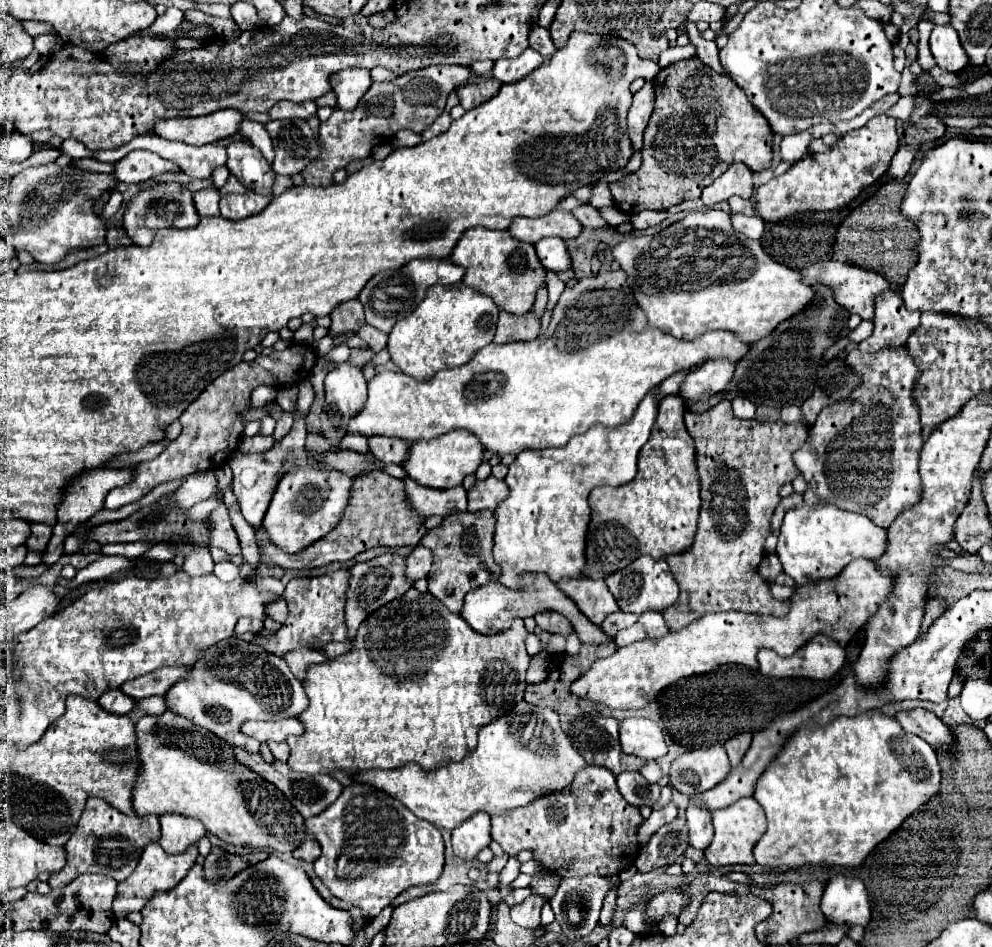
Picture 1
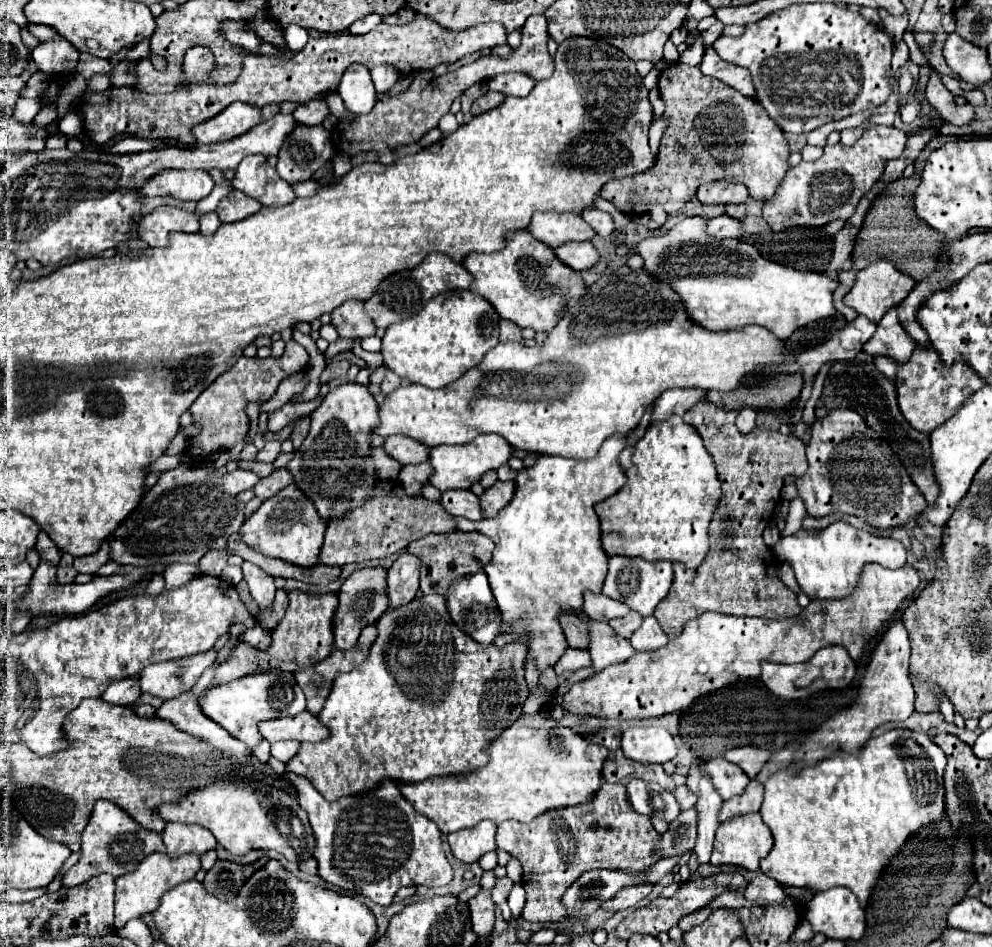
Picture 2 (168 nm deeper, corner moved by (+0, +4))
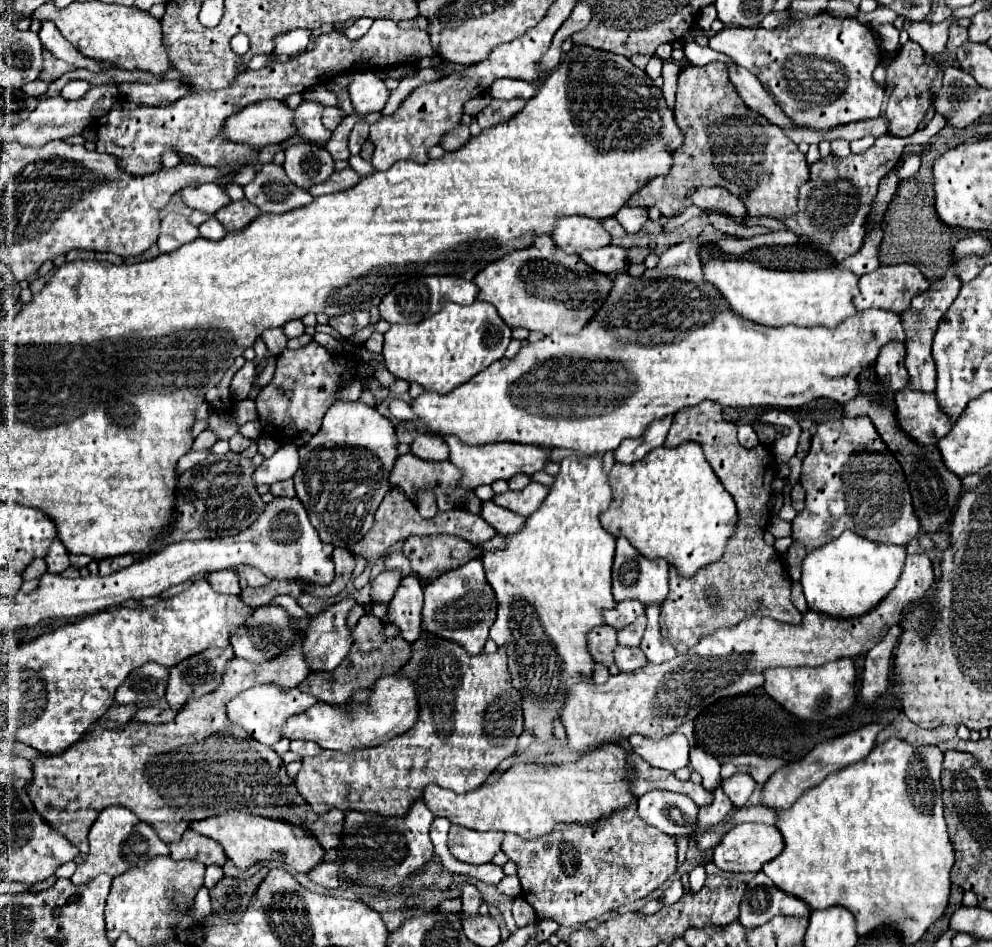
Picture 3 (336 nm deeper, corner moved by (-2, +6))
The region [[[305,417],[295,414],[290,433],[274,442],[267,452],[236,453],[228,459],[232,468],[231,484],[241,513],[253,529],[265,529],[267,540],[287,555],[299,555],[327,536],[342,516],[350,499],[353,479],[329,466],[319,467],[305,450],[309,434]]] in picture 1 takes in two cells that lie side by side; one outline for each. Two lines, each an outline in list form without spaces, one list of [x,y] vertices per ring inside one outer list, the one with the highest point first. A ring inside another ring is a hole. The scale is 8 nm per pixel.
[[[295,414],[290,433],[284,436],[282,440],[274,442],[270,450],[261,453],[244,453],[236,450],[236,453],[227,461],[234,475],[231,484],[234,496],[238,500],[243,518],[253,529],[261,528],[263,517],[268,511],[270,501],[280,480],[288,472],[303,468],[313,462],[312,456],[308,455],[305,450],[305,441],[309,434],[305,424],[305,417]]]
[[[314,461],[288,472],[278,483],[262,520],[261,528],[265,529],[267,540],[287,555],[301,554],[317,540],[327,536],[338,524],[343,508],[350,499],[352,484],[353,479],[346,474],[329,466],[322,469]]]

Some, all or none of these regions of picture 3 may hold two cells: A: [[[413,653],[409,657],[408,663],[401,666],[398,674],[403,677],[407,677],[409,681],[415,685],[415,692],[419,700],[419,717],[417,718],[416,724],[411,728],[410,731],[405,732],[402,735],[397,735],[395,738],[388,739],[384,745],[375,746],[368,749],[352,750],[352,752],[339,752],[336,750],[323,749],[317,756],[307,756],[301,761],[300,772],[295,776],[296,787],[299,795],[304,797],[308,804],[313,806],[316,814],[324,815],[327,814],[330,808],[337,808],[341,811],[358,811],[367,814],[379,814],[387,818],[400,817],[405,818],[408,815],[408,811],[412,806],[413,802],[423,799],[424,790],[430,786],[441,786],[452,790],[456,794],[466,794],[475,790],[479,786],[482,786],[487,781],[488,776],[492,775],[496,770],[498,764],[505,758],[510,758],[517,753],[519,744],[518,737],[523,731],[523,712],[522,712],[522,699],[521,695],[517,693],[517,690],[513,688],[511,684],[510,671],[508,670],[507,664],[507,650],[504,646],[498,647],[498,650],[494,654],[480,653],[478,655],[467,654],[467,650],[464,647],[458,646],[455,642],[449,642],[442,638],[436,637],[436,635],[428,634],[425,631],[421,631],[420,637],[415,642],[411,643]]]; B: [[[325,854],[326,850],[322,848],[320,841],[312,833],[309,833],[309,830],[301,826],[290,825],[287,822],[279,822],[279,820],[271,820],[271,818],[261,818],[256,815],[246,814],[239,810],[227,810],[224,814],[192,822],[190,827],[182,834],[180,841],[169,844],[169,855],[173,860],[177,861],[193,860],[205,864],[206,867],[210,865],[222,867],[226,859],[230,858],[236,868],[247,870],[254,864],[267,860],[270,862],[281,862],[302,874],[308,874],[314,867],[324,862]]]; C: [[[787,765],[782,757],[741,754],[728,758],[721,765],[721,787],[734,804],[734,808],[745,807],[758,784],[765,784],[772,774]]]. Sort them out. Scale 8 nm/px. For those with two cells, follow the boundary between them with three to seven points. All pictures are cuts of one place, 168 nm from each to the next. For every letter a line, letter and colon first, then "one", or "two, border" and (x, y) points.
A: one
B: two, border (190, 826), (201, 835), (217, 841), (227, 857)
C: two, border (721, 781), (735, 773), (743, 772), (756, 783)

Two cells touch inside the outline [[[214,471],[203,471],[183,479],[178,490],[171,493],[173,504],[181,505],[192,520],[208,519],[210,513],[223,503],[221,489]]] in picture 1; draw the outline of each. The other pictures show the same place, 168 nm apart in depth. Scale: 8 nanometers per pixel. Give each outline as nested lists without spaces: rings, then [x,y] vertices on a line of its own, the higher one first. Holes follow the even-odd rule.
[[[203,471],[183,479],[180,488],[171,493],[173,504],[181,505],[188,511],[191,506],[219,495],[221,489],[218,488],[218,480],[214,473],[214,471]]]
[[[219,494],[213,497],[213,499],[191,506],[191,508],[187,511],[187,517],[192,520],[208,519],[210,513],[212,513],[218,505],[221,505],[221,503],[223,503],[223,498],[222,495]]]

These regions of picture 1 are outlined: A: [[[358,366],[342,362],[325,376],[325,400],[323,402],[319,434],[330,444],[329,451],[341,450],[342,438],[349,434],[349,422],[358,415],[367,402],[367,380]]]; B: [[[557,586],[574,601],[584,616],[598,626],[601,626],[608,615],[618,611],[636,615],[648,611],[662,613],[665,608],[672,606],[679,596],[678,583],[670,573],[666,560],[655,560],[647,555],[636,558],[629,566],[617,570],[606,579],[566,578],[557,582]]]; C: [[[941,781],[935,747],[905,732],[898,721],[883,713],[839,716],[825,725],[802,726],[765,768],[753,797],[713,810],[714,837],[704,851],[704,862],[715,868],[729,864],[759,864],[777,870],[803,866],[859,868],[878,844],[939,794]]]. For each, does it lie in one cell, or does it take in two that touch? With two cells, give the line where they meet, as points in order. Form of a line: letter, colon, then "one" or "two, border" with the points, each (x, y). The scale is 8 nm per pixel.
A: one
B: two, border (605, 579), (604, 583), (620, 610)
C: two, border (753, 796), (763, 810), (766, 819), (766, 828), (752, 850), (753, 857), (757, 863)

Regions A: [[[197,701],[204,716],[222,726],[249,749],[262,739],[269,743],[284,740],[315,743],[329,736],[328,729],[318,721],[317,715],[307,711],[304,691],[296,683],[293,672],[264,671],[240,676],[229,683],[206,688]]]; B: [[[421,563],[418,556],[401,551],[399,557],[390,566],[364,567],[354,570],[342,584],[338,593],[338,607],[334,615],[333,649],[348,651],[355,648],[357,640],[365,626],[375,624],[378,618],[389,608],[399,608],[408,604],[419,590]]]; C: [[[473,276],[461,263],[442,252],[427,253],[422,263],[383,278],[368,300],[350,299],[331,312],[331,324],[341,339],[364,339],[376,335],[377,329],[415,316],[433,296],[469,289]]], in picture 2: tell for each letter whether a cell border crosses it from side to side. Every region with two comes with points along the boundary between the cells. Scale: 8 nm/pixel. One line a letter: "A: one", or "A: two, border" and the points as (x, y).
A: two, border (306, 711), (303, 710), (294, 715), (262, 720), (256, 728), (263, 738)
B: two, border (389, 568), (386, 571), (386, 590), (389, 607)
C: two, border (364, 301), (365, 311), (377, 328)

